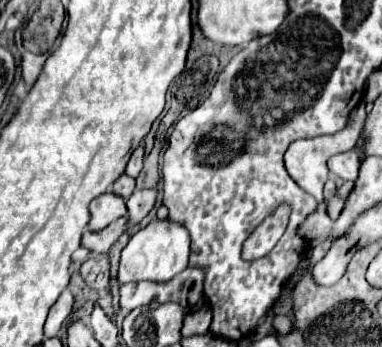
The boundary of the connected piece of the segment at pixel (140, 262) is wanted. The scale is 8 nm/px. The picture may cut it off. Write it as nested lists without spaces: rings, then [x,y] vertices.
[[[151,221],[147,227],[137,231],[127,247],[121,253],[119,261],[119,283],[137,283],[137,281],[159,281],[165,283],[173,279],[187,267],[189,261],[189,233],[183,225],[173,225],[171,221]]]

